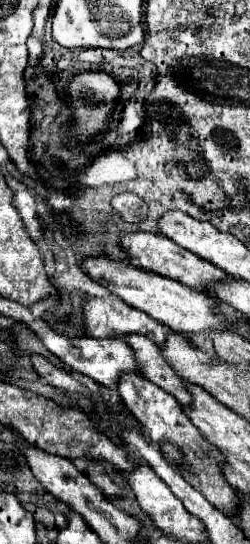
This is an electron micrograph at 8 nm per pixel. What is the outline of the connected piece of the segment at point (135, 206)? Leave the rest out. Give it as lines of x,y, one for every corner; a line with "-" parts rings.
131,192
117,194
111,204
123,216
125,222
139,224
147,218
147,204
137,194
131,194

